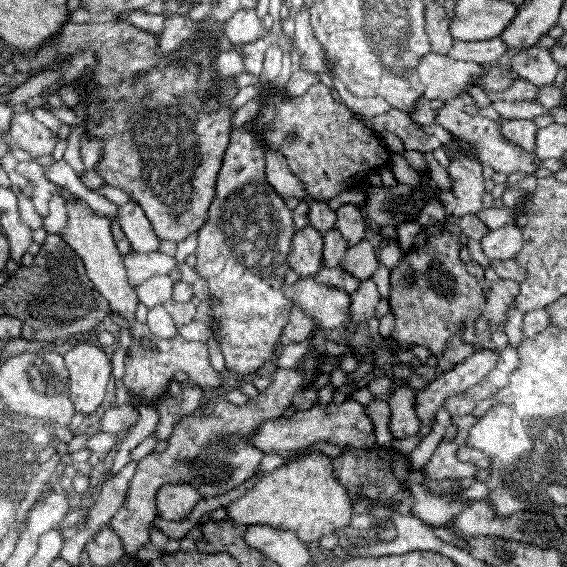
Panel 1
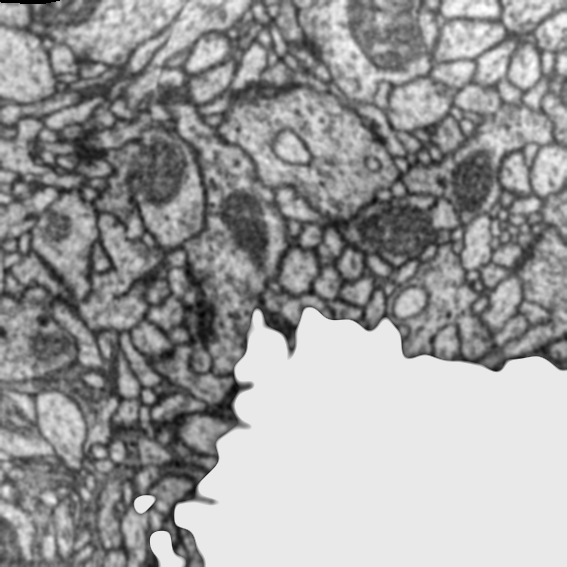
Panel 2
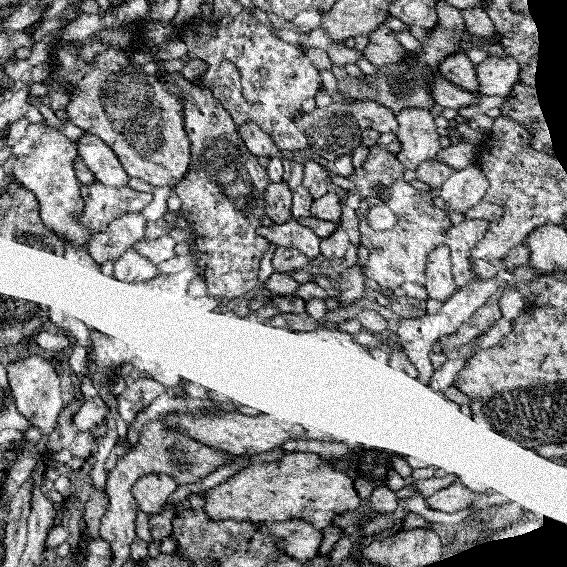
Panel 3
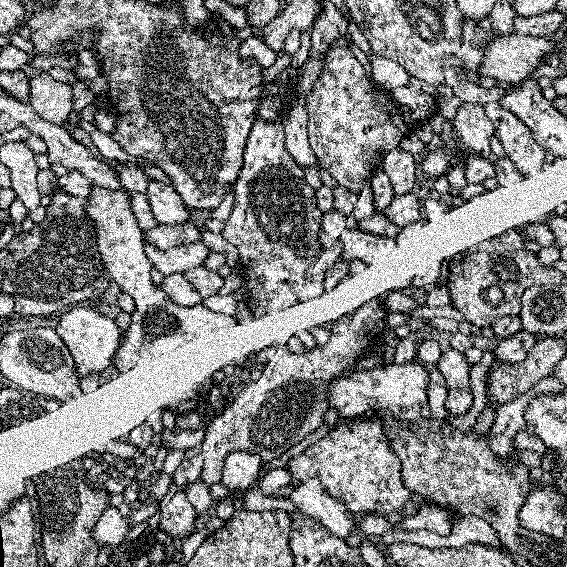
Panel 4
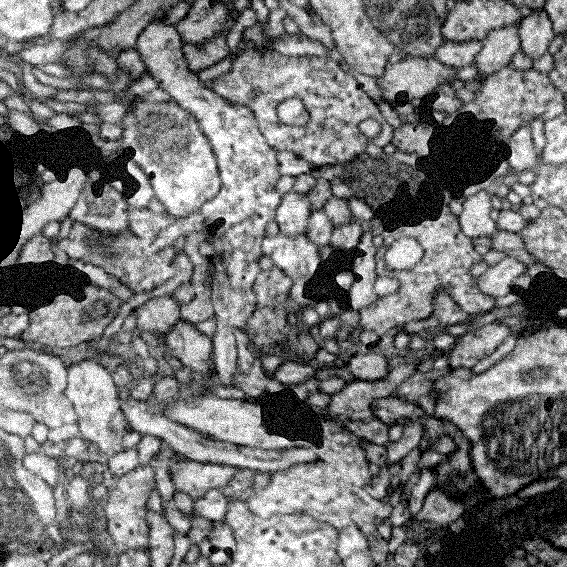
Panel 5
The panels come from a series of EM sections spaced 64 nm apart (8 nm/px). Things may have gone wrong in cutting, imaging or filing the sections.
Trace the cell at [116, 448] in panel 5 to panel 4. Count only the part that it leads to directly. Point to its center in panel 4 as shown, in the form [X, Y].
[92, 336]

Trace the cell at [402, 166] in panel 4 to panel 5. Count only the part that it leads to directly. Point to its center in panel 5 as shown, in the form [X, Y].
[338, 210]

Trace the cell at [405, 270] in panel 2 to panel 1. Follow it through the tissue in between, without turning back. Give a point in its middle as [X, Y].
[406, 233]

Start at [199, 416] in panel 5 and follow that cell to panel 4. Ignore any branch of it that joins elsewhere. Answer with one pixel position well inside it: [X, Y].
[405, 392]

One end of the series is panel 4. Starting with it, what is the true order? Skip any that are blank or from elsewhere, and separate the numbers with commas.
4, 1, 3, 2, 5

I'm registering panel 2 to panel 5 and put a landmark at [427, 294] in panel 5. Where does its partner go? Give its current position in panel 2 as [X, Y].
[431, 339]

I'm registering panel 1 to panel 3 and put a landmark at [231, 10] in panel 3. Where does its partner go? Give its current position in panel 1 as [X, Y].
[303, 76]

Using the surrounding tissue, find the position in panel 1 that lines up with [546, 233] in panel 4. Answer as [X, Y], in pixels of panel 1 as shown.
[471, 219]

